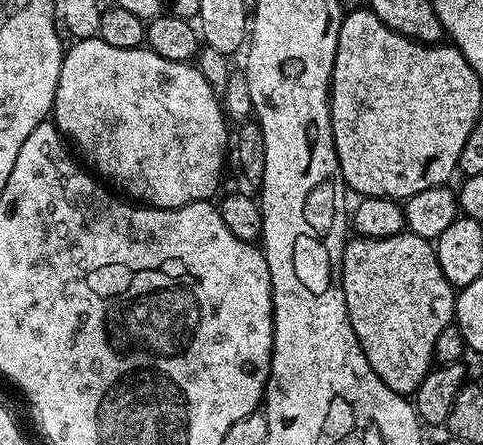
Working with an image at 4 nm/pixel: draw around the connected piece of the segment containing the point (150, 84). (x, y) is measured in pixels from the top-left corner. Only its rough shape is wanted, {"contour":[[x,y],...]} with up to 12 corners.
{"contour":[[66,49],[53,123],[124,197],[210,201],[229,121],[194,63]]}

